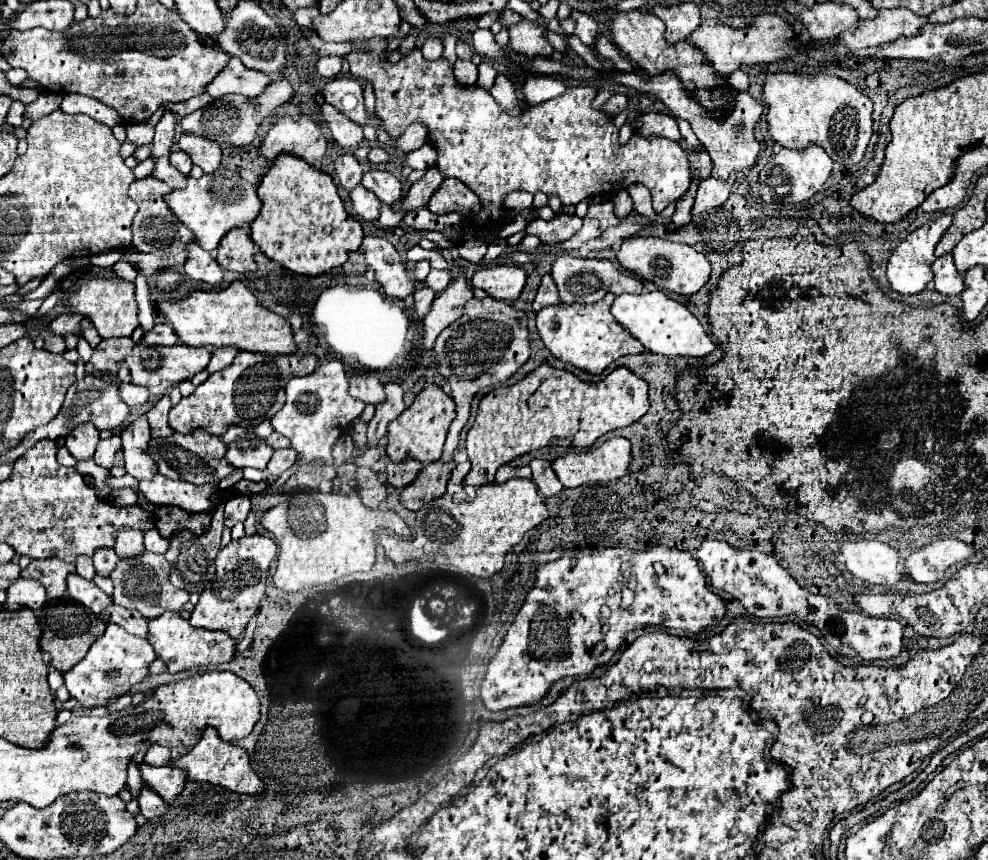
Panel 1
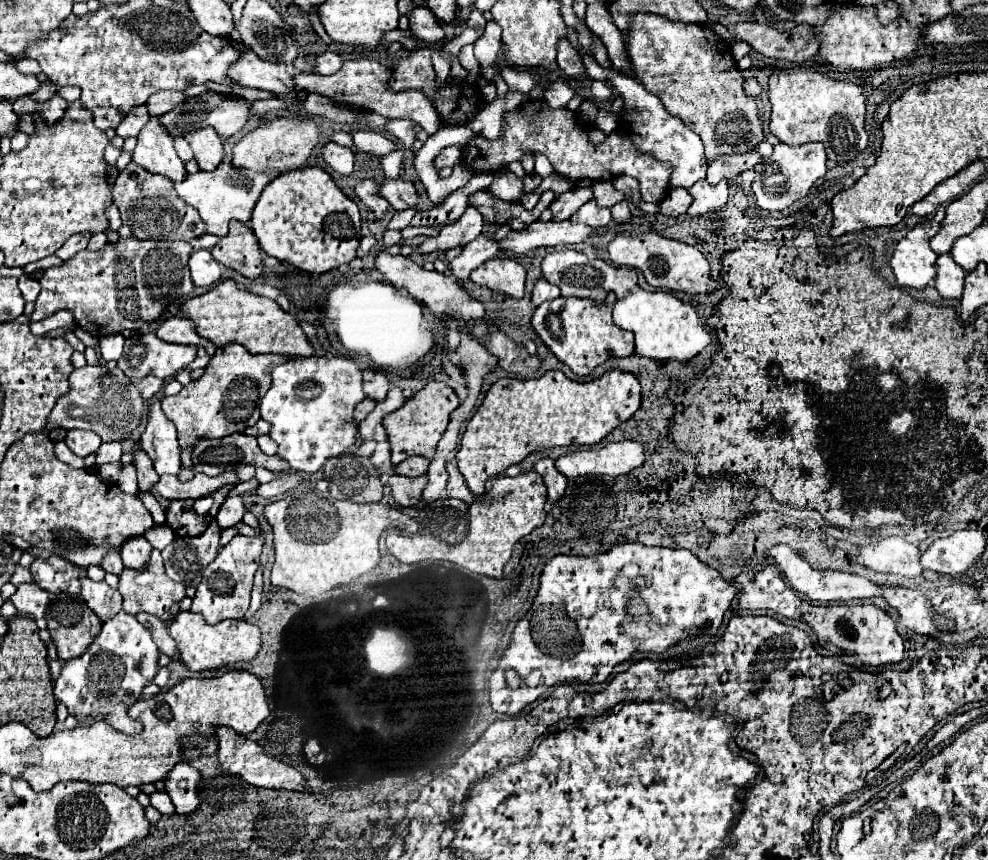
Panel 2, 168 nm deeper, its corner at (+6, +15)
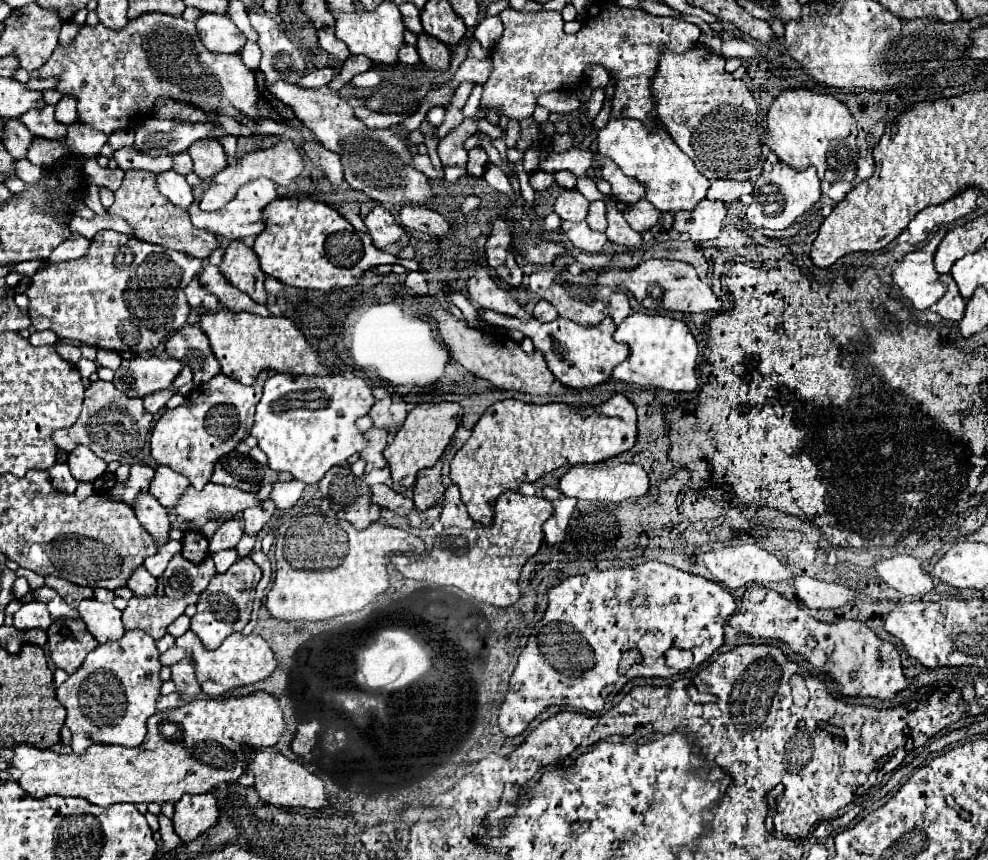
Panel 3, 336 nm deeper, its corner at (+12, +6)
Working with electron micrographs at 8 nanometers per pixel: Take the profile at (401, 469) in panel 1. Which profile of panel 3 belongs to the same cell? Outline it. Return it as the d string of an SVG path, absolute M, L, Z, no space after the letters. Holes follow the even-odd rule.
M441 461L435 467L423 469L417 477L415 489L413 489L413 501L417 511L425 511L433 505L443 503L445 485L441 481Z

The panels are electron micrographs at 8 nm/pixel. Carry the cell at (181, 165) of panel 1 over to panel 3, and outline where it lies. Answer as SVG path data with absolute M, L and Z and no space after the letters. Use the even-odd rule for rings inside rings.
M177 153L173 155L173 171L177 171L179 175L187 175L193 171L193 161L187 153Z

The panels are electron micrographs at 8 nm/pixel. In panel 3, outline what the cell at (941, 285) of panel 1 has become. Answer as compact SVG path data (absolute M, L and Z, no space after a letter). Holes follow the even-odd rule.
M941 275L941 281L947 285L947 293L941 297L941 301L937 301L937 313L943 319L959 323L965 313L965 299L959 295L957 283L951 275Z

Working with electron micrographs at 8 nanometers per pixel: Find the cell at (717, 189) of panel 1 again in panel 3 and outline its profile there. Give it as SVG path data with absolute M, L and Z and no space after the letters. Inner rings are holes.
M703 199L697 203L693 211L677 213L673 229L679 233L687 233L689 239L695 243L703 243L719 235L725 217L727 217L727 207L721 201Z

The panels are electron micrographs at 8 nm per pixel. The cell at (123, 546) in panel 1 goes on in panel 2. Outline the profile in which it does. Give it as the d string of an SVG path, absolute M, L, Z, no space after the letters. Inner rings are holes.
M139 536L137 540L127 540L127 544L123 544L121 548L121 558L123 558L123 564L127 568L143 568L149 560L149 552L151 552L151 544Z

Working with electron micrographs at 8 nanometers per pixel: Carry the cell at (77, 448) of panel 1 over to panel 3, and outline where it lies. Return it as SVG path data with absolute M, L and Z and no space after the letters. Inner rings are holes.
M77 447L75 451L71 451L67 465L71 469L71 475L79 483L93 483L107 471L107 463L87 447Z

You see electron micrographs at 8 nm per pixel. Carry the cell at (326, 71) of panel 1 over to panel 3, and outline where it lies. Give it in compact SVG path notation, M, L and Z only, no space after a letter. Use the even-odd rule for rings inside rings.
M325 67L325 69L317 69L317 71L311 71L307 75L303 75L301 79L301 87L305 89L319 89L319 87L325 87L329 85L329 81L335 77L335 69L331 67Z

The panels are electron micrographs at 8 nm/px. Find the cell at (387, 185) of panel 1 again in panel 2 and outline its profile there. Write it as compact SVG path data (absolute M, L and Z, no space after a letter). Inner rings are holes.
M383 178L379 184L379 192L383 192L383 196L393 206L393 210L405 210L405 208L417 206L419 202L413 182L403 178L395 178L395 180Z

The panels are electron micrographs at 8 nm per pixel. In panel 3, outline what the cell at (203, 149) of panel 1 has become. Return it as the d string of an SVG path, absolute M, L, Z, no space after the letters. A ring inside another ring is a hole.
M197 141L187 151L195 163L195 173L201 179L215 177L221 169L227 167L227 155L219 141Z

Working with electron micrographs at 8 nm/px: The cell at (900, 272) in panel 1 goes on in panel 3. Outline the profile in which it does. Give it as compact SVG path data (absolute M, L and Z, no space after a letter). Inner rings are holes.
M941 227L937 233L933 233L927 245L907 253L901 265L893 271L895 283L917 311L929 309L945 295L945 285L939 281L939 273L933 265L933 255L945 233L947 229Z

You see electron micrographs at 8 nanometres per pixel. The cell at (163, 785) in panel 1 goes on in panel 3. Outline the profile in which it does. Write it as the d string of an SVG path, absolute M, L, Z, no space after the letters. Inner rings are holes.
M213 793L185 795L175 805L173 827L183 843L195 841L201 833L219 823L219 807Z

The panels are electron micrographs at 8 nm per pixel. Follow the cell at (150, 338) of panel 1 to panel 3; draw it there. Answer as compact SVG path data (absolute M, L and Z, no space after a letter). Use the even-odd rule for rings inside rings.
M185 325L171 335L165 343L165 351L169 357L179 359L193 369L195 385L207 383L221 373L221 365L217 365L217 357L213 357L213 351L209 349L209 339L201 333L199 325Z

